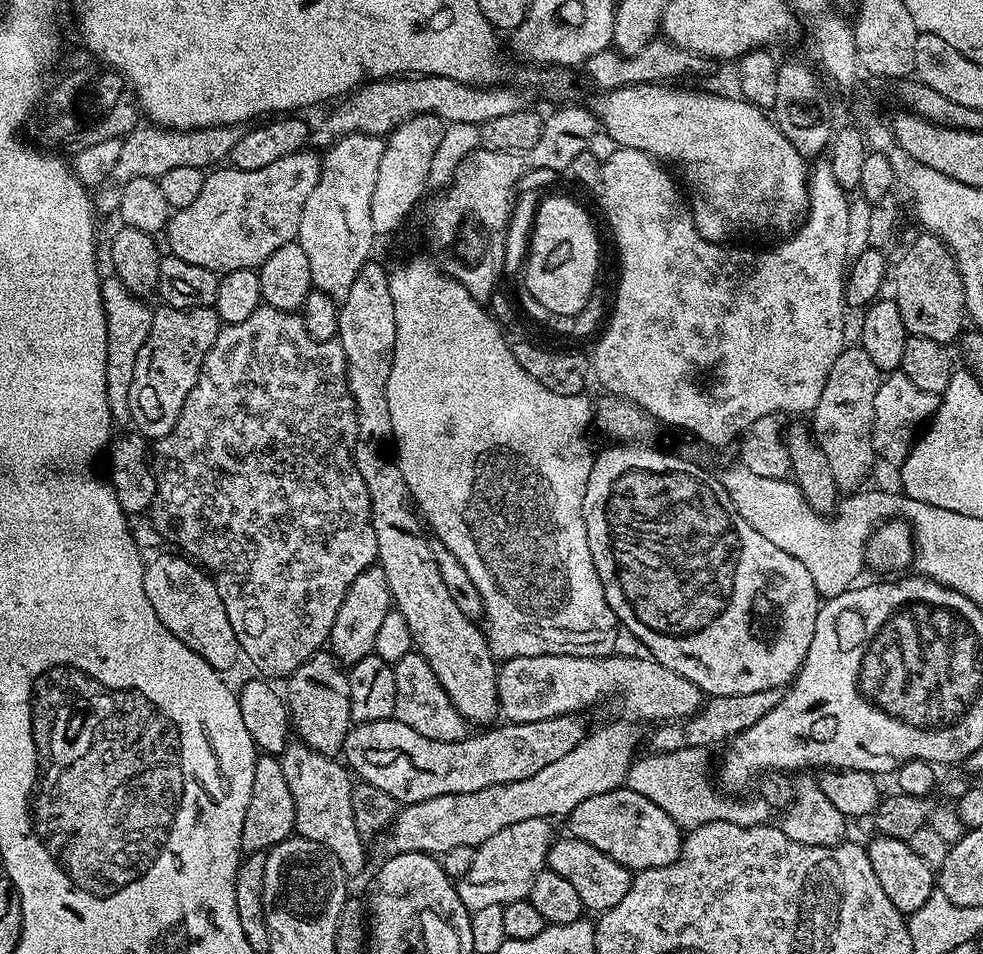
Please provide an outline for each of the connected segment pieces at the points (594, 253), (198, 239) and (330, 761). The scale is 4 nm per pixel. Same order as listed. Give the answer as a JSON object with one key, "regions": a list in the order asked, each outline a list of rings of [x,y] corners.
{"regions":[[[[548,196],[536,208],[536,221],[532,224],[532,241],[528,244],[528,265],[524,268],[524,278],[522,278],[522,288],[532,288],[548,308],[556,308],[556,312],[576,312],[576,308],[586,305],[591,294],[598,285],[596,275],[600,272],[600,236],[596,233],[596,228],[592,225],[592,216],[576,200],[571,200],[568,196]]],[[[301,150],[278,158],[271,166],[262,166],[262,170],[220,166],[209,171],[198,199],[169,215],[167,251],[182,258],[182,262],[206,266],[206,270],[217,274],[259,269],[278,246],[296,240],[302,206],[306,206],[306,198],[310,198],[314,186],[318,186],[321,163],[315,151]]],[[[303,742],[289,743],[278,759],[282,766],[282,774],[286,774],[286,786],[290,786],[290,794],[294,794],[295,835],[305,836],[306,839],[329,848],[334,858],[342,862],[342,870],[345,874],[350,878],[356,878],[364,868],[366,840],[360,835],[358,826],[354,822],[352,802],[354,780],[349,769],[339,759],[322,754]]]]}

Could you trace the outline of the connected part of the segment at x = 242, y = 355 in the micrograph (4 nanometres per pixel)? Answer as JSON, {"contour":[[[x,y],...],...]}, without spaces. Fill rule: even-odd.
{"contour":[[[261,306],[250,314],[250,318],[221,327],[218,338],[214,338],[214,346],[210,346],[202,362],[198,382],[194,390],[190,390],[178,414],[178,422],[174,422],[174,430],[151,445],[150,463],[156,475],[156,497],[150,509],[154,526],[169,545],[177,544],[183,555],[207,570],[215,580],[218,598],[222,598],[222,606],[226,606],[241,653],[246,660],[248,656],[261,677],[287,678],[302,666],[302,662],[321,651],[329,643],[334,618],[338,618],[338,610],[342,606],[342,598],[346,598],[346,590],[350,590],[350,582],[354,582],[362,570],[377,563],[378,538],[372,525],[372,499],[352,457],[357,434],[356,403],[350,394],[346,354],[339,339],[318,342],[310,338],[303,315]]]}

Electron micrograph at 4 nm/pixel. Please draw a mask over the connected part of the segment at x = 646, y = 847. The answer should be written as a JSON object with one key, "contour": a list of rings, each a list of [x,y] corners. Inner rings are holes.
{"contour":[[[621,786],[606,794],[594,794],[586,802],[578,802],[566,818],[571,835],[582,842],[590,842],[594,850],[602,850],[614,862],[626,866],[629,870],[670,866],[680,856],[682,829],[680,825],[662,810],[654,806],[650,798],[635,792],[631,786]]]}

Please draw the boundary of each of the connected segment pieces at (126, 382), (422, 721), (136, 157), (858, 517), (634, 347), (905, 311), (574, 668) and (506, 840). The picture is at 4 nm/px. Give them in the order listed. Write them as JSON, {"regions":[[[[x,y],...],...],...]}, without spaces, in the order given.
{"regions":[[[[108,274],[100,281],[102,306],[106,314],[106,398],[110,406],[110,414],[117,425],[127,425],[131,421],[128,395],[130,382],[134,382],[134,362],[138,362],[138,350],[142,350],[142,342],[150,334],[150,322],[153,309],[147,308],[145,301],[136,296],[116,277]]],[[[411,650],[394,664],[394,710],[395,719],[400,720],[410,730],[418,730],[426,738],[434,738],[438,742],[454,742],[463,740],[469,735],[470,725],[462,714],[450,702],[438,674],[430,668],[430,662],[422,653]]],[[[234,124],[221,128],[162,128],[159,126],[138,126],[122,139],[122,150],[112,171],[111,183],[123,186],[130,178],[159,178],[177,166],[194,166],[205,170],[223,165],[231,157],[238,138],[245,129]]],[[[734,464],[725,473],[722,472],[720,477],[742,518],[764,538],[773,542],[774,546],[798,558],[798,562],[802,562],[814,579],[815,588],[825,599],[836,597],[844,591],[841,585],[835,586],[832,583],[835,570],[840,565],[848,565],[854,553],[863,551],[876,522],[883,518],[905,519],[908,515],[908,508],[896,508],[896,504],[904,504],[904,500],[909,497],[898,490],[888,492],[862,488],[847,493],[837,501],[835,514],[828,517],[814,511],[796,484],[789,479],[759,477],[741,464]]],[[[619,146],[614,150],[612,157],[602,162],[602,190],[598,193],[598,200],[604,203],[604,216],[612,227],[616,248],[620,251],[620,289],[616,292],[616,309],[611,309],[606,327],[599,333],[600,341],[596,344],[596,353],[590,356],[595,379],[596,376],[600,379],[601,386],[608,391],[605,393],[637,404],[643,412],[652,417],[653,421],[660,423],[661,420],[672,428],[681,428],[682,431],[697,436],[702,443],[713,444],[716,448],[730,443],[732,439],[733,443],[744,435],[750,422],[758,422],[758,418],[766,418],[766,414],[789,414],[788,412],[811,414],[818,406],[818,398],[822,398],[822,386],[826,386],[830,366],[834,366],[838,354],[846,347],[844,285],[846,269],[850,264],[846,246],[850,196],[840,185],[838,178],[834,178],[831,163],[824,162],[811,169],[808,178],[808,211],[803,223],[787,238],[781,239],[784,241],[777,248],[760,248],[757,252],[752,248],[727,248],[729,246],[727,243],[702,238],[702,234],[698,234],[692,221],[689,205],[680,197],[675,182],[663,170],[665,171],[647,152]]],[[[920,234],[901,254],[900,261],[897,264],[895,261],[894,280],[895,276],[894,299],[902,310],[902,322],[906,322],[909,336],[934,338],[934,342],[951,345],[965,331],[966,309],[962,274],[952,251],[937,236]]],[[[522,655],[504,660],[497,669],[501,715],[509,722],[538,722],[575,715],[600,698],[620,694],[625,708],[634,716],[655,722],[685,720],[703,707],[704,693],[688,678],[666,670],[648,656],[620,657],[576,655]]],[[[526,818],[526,822],[514,822],[514,826],[498,830],[494,838],[486,838],[486,842],[480,844],[468,873],[455,881],[458,898],[462,898],[469,912],[528,899],[534,878],[545,871],[548,863],[548,848],[554,839],[550,825],[548,820],[542,818]]]]}

